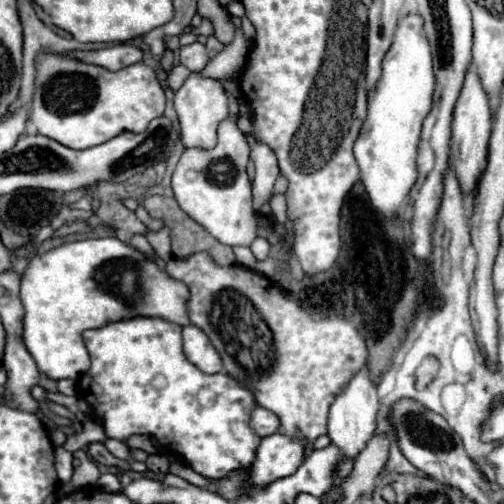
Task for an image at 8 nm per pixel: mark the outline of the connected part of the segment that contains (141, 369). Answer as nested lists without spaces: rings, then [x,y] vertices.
[[[130,318],[130,320],[120,320],[120,322],[112,322],[104,328],[96,328],[96,330],[86,330],[84,332],[84,344],[90,352],[90,358],[92,358],[92,368],[90,368],[90,384],[88,384],[88,398],[84,396],[84,400],[90,404],[96,420],[104,426],[104,432],[108,438],[116,438],[120,442],[126,442],[132,434],[142,434],[142,436],[150,436],[154,438],[160,448],[164,450],[170,450],[174,452],[176,456],[180,456],[194,472],[198,472],[200,476],[204,478],[212,478],[212,480],[220,480],[220,478],[226,478],[230,472],[234,470],[246,470],[252,466],[252,462],[256,460],[256,450],[260,446],[260,436],[250,428],[250,416],[252,416],[252,410],[256,408],[256,400],[254,400],[254,394],[252,390],[248,390],[246,386],[240,386],[240,382],[236,382],[230,374],[204,374],[202,370],[198,370],[186,356],[184,356],[184,350],[182,350],[182,328],[168,322],[168,320],[162,320],[162,318]]]

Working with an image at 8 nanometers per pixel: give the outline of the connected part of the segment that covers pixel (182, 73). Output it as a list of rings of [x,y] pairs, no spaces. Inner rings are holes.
[[[178,64],[178,68],[172,68],[172,70],[168,72],[168,84],[172,86],[172,90],[178,90],[178,88],[182,86],[182,82],[188,78],[188,74],[190,74],[190,70],[184,68],[182,64]]]

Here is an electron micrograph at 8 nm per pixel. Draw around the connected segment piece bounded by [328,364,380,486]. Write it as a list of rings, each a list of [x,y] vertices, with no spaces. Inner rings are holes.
[[[364,364],[350,380],[348,384],[342,388],[342,392],[336,396],[334,404],[330,406],[330,412],[328,412],[328,436],[332,440],[332,444],[336,444],[344,458],[336,470],[336,486],[340,482],[340,478],[344,478],[350,470],[352,470],[352,464],[354,464],[354,458],[360,454],[360,450],[366,446],[366,442],[374,436],[374,430],[376,430],[376,414],[378,414],[378,408],[380,408],[380,402],[378,402],[378,394],[376,394],[376,384],[372,382],[370,378],[370,370],[368,370],[368,364]]]

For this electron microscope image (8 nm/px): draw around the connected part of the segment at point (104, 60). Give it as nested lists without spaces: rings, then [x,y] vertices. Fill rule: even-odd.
[[[118,44],[118,46],[110,46],[110,48],[102,48],[102,50],[94,50],[94,52],[84,52],[84,50],[74,50],[68,52],[72,58],[86,62],[86,64],[94,64],[94,66],[102,66],[106,70],[122,70],[130,64],[136,64],[142,60],[142,50],[128,46],[128,44]]]

